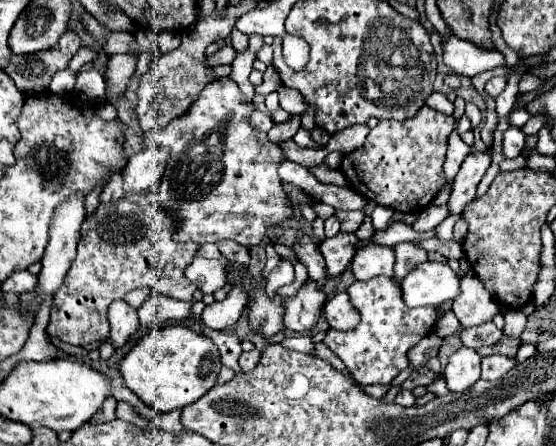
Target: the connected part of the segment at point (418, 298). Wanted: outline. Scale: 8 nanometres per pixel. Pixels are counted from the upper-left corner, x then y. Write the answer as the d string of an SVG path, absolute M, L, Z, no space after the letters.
M426 261L424 265L416 267L416 271L412 271L400 283L400 287L408 307L450 307L460 295L460 277L444 261Z

